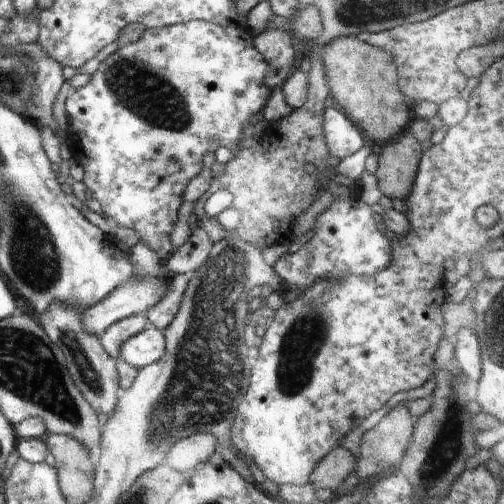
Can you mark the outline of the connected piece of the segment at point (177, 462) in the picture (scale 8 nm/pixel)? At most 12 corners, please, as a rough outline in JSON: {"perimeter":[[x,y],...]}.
{"perimeter":[[212,434],[180,440],[166,462],[186,472],[198,469],[216,454]]}

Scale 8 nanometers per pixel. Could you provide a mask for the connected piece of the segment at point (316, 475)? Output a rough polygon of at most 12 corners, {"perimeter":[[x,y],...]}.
{"perimeter":[[342,445],[332,449],[310,473],[317,491],[342,486],[356,469]]}

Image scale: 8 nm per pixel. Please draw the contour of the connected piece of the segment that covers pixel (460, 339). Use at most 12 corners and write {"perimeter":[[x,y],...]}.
{"perimeter":[[456,333],[456,360],[470,380],[481,379],[478,340]]}

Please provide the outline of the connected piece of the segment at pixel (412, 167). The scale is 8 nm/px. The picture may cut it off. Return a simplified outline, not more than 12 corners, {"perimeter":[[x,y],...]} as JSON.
{"perimeter":[[412,134],[382,148],[374,175],[384,196],[405,200],[422,153]]}

